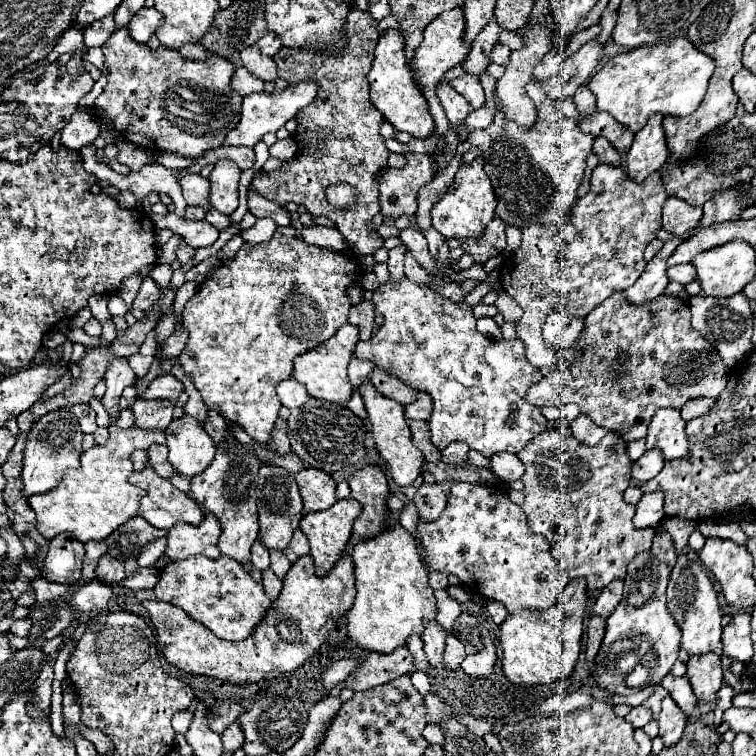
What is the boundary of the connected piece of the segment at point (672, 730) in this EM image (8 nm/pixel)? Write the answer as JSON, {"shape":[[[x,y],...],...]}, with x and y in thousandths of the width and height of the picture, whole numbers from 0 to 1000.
{"shape":[[[881,921],[876,926],[870,958],[873,958],[873,974],[878,979],[878,987],[889,987],[899,979],[899,974],[910,958],[910,950],[902,944],[902,939],[897,939],[897,931],[886,921]]]}

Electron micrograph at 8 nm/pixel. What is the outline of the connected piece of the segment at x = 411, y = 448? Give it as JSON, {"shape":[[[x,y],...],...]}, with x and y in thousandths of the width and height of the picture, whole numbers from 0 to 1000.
{"shape":[[[487,503],[479,505],[476,521],[479,521],[481,534],[484,534],[484,542],[487,542],[487,556],[492,561],[495,585],[497,585],[500,598],[508,606],[508,611],[511,611],[519,632],[521,632],[521,638],[526,643],[542,643],[542,640],[548,640],[548,635],[556,630],[558,614],[563,608],[561,608],[561,601],[545,587],[545,574],[542,574],[542,566],[537,561],[532,534],[526,534],[526,532],[521,532],[516,526],[508,526],[505,521],[500,521],[497,513],[489,511]]]}

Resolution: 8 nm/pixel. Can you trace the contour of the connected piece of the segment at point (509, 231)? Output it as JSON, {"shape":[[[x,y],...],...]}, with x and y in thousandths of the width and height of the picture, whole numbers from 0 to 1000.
{"shape":[[[669,299],[669,315],[672,315],[672,331],[680,333],[685,325],[688,325],[688,302],[680,302],[680,299]]]}

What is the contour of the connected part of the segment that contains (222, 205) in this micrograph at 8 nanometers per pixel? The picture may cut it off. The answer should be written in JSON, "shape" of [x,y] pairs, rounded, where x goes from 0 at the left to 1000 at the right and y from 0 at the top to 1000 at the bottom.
{"shape":[[[288,212],[278,230],[278,270],[304,286],[315,275],[315,238],[320,225],[307,212]]]}

